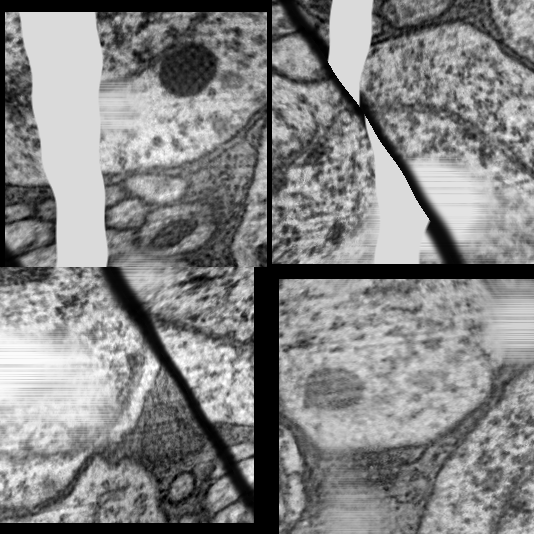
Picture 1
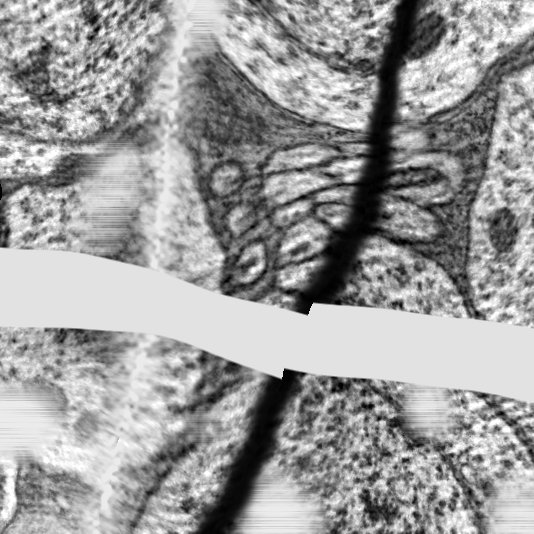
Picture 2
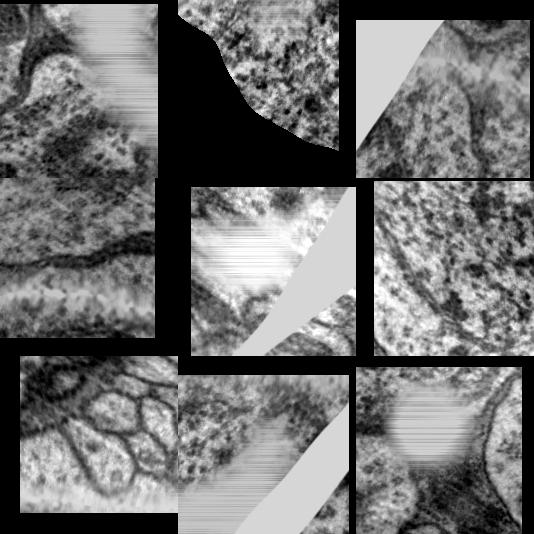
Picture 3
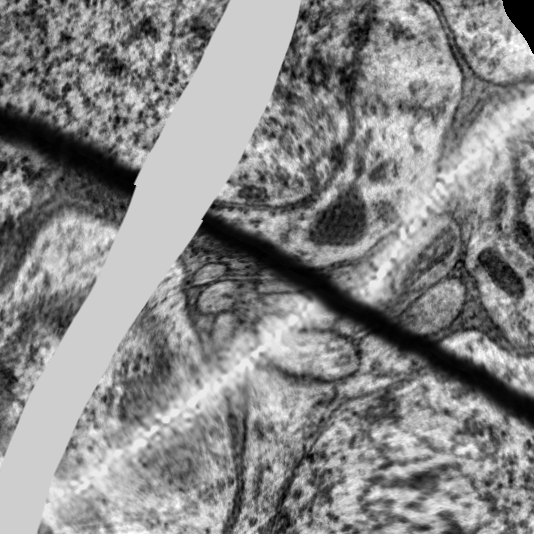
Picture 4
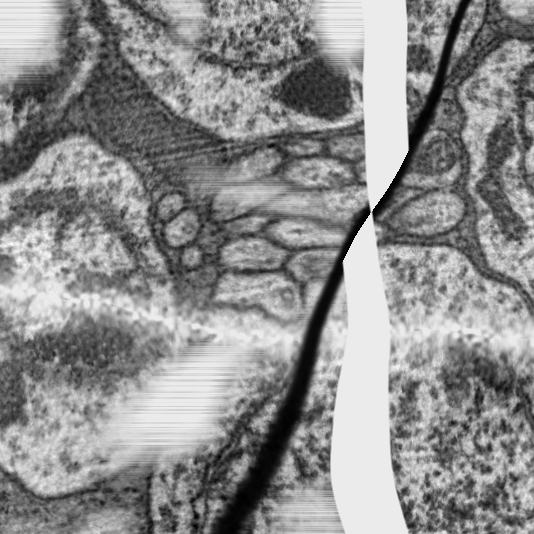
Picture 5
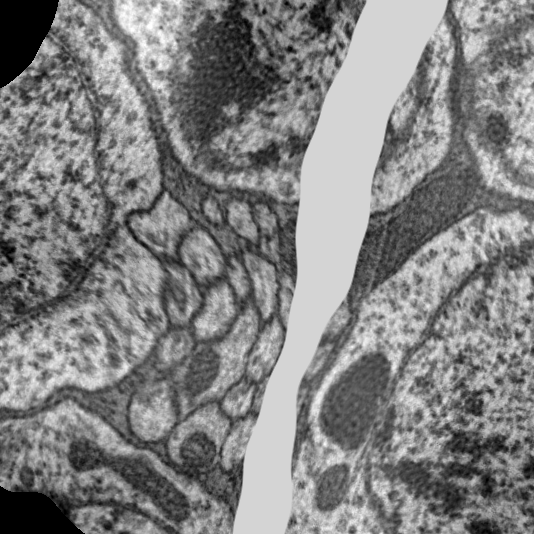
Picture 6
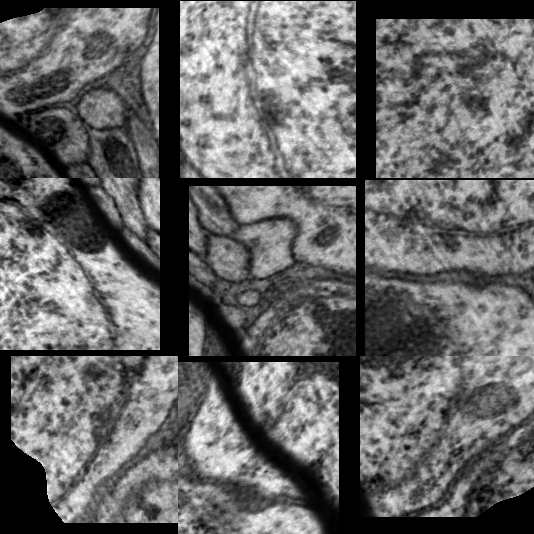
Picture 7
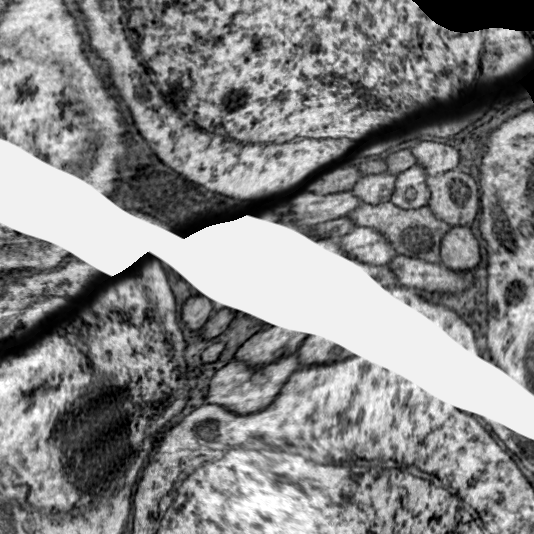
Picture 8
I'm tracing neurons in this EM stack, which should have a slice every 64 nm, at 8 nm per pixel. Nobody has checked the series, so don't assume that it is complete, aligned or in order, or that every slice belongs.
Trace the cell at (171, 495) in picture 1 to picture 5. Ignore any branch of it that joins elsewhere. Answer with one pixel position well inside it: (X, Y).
(173, 203)

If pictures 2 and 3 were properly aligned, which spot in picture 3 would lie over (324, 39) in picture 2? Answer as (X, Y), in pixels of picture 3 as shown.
(438, 270)

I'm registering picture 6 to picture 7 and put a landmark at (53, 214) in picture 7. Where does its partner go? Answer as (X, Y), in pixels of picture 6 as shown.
(361, 417)

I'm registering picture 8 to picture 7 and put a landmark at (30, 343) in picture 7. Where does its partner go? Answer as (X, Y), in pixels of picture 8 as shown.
(278, 78)

